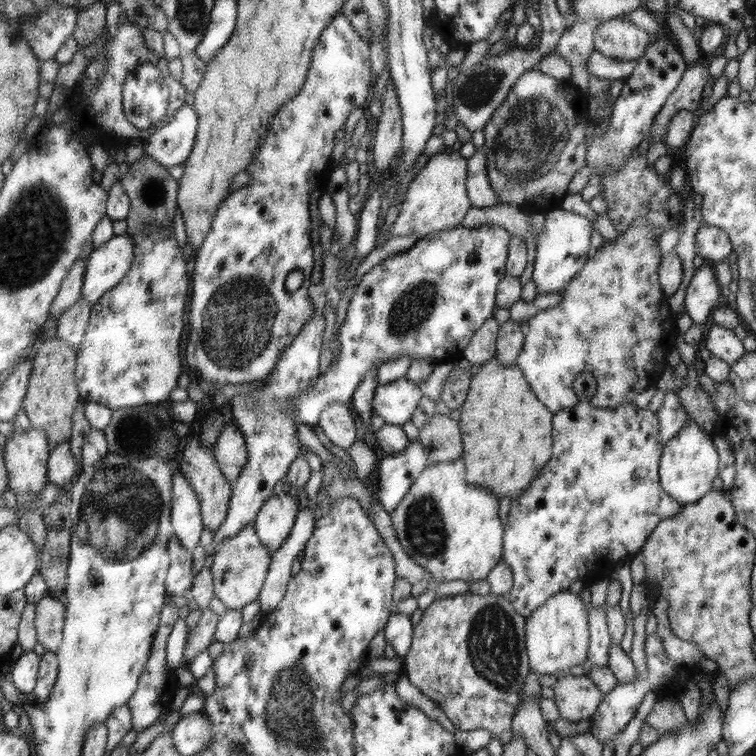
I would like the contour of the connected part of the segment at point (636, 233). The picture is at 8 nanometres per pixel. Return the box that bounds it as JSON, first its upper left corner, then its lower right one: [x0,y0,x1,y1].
[515,218,680,414]

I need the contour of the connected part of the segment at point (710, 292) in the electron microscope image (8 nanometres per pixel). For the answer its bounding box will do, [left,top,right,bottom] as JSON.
[683,263,722,324]

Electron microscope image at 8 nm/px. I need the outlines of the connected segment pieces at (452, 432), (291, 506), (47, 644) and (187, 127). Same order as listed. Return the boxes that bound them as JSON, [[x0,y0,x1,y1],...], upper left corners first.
[[418,414,462,462],[253,488,300,553],[35,594,68,652],[143,104,197,169]]

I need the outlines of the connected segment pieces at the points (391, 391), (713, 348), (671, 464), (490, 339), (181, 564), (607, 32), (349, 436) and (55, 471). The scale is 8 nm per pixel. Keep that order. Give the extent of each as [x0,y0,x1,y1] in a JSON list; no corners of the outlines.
[[373,377,425,426],[701,325,746,365],[660,422,718,505],[462,316,500,367],[165,536,192,596],[593,17,651,62],[317,404,359,451],[48,440,78,487]]

